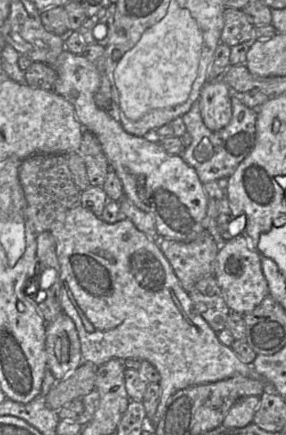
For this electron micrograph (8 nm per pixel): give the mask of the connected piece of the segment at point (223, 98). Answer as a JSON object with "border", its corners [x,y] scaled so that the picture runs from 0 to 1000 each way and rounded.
{"border":[[[780,179],[724,186],[713,195],[696,241],[713,285],[731,299],[762,301],[804,280],[811,214]]]}

